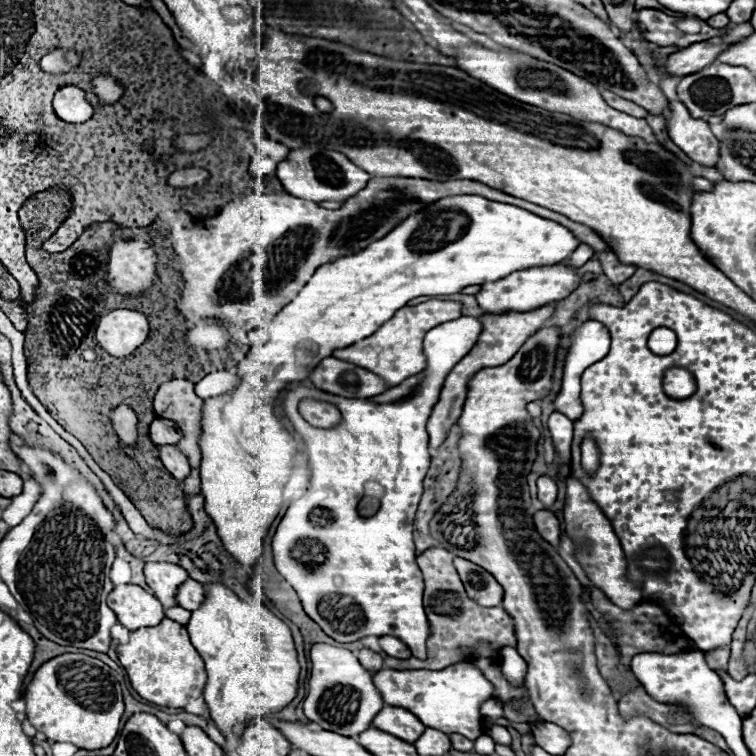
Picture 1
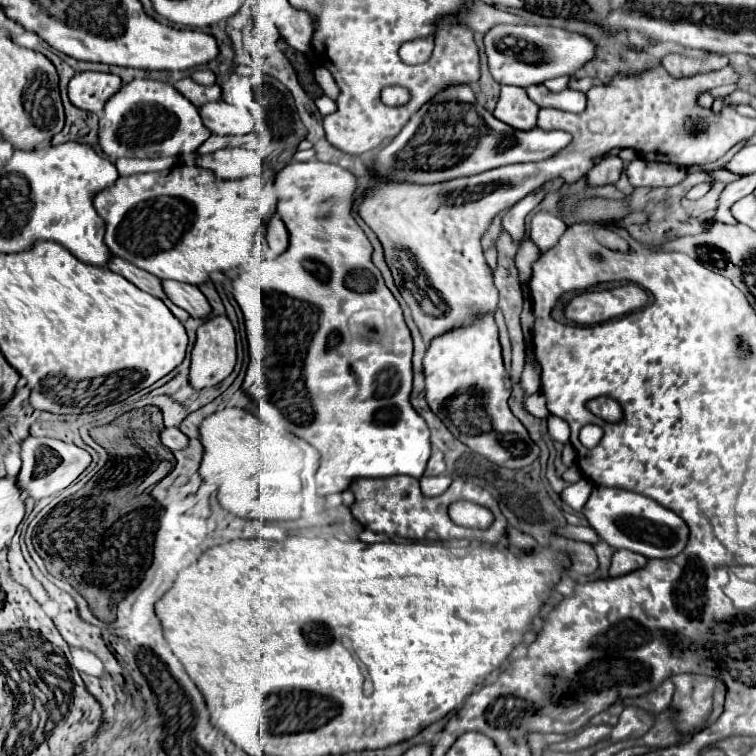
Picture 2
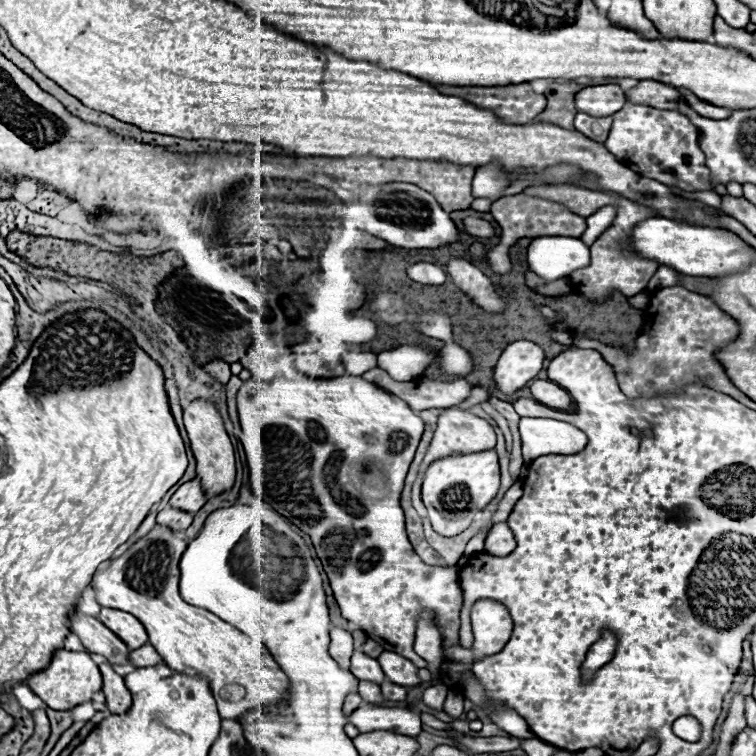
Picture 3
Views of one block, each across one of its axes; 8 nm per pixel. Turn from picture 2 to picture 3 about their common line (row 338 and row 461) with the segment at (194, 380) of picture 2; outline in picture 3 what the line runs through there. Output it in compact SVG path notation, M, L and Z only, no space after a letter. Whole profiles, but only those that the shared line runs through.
M194 400L184 408L184 424L190 438L190 448L196 458L196 478L200 480L204 494L208 498L214 498L218 494L228 492L234 486L234 474L236 474L234 446L224 430L218 410L208 400Z

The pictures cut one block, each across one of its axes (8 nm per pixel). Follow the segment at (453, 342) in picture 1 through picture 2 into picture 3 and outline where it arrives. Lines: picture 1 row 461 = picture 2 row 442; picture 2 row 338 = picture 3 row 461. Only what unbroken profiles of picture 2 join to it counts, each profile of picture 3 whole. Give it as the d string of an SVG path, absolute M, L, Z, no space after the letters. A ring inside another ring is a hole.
M252 346L252 348L248 350L248 354L246 354L240 362L242 362L244 368L248 368L248 370L252 372L252 376L250 376L250 380L246 380L246 382L240 386L240 390L238 390L238 416L240 416L242 432L244 432L244 430L246 430L246 432L260 432L260 440L262 440L262 446L264 446L264 464L266 464L266 470L264 470L264 474L266 474L266 490L264 490L262 500L268 502L276 512L280 512L282 516L286 516L290 522L294 522L300 530L304 530L304 532L312 538L312 544L314 544L314 548L316 548L316 554L318 554L318 558L322 560L322 566L324 566L324 570L326 570L326 574L328 574L328 578L330 578L330 586L332 586L334 598L336 598L336 602L338 602L338 606L340 606L340 610L342 610L342 616L344 616L348 622L352 622L352 624L356 624L358 628L362 628L372 640L388 644L394 652L402 654L404 658L410 658L418 668L426 668L426 660L420 658L420 656L414 652L414 626L416 626L416 618L418 618L418 612L420 612L420 610L424 610L424 608L436 610L436 612L438 612L438 628L440 628L442 644L450 646L450 648L444 648L444 658L442 658L442 664L440 664L440 674L442 674L442 678L446 680L446 684L448 684L448 686L458 686L459 684L462 694L464 694L468 700L472 700L476 706L480 706L480 708L494 720L494 724L496 724L498 728L502 728L502 730L506 730L506 732L510 732L510 734L514 734L514 736L534 736L534 734L528 730L526 722L524 722L516 712L506 710L506 708L500 710L500 712L488 710L486 696L484 696L484 688L480 688L480 686L476 684L476 680L474 680L474 675L468 673L472 672L472 666L474 666L476 660L500 652L500 650L504 648L504 642L508 642L508 638L512 636L512 620L508 618L508 612L506 612L504 606L500 606L498 602L488 602L488 600L476 601L470 614L472 634L474 634L474 644L472 644L472 648L464 648L464 646L460 646L460 644L458 644L458 646L452 646L454 642L458 642L458 630L456 630L456 628L460 628L458 612L460 612L460 606L462 606L462 598L460 598L462 592L460 592L460 588L458 588L458 570L456 570L456 568L440 568L440 566L428 566L428 564L424 564L424 562L414 554L414 550L412 550L412 546L410 546L410 542L408 542L406 528L404 528L404 512L402 512L402 508L400 508L400 494L402 494L404 478L406 478L406 472L408 472L408 468L410 468L410 464L412 464L416 446L418 446L418 442L420 442L420 438L422 438L422 432L424 432L424 422L422 422L422 418L420 418L402 398L394 396L392 392L388 392L388 390L384 390L384 388L380 388L380 386L376 386L376 384L372 384L372 382L368 382L368 380L364 380L364 378L360 378L360 376L308 378L308 376L296 372L294 366L292 366L292 362L288 362L284 356L282 356L282 358L268 356L268 354L264 354L264 352L262 352L260 348L256 348L256 346ZM298 480L308 480L308 484L310 484L310 488L312 488L312 496L314 496L314 500L316 500L318 504L290 504L290 484L294 484L294 482L298 482Z

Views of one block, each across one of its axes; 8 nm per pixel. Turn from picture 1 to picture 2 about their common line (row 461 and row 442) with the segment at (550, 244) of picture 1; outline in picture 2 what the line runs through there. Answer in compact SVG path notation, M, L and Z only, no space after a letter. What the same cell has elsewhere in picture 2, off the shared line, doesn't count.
M224 408L220 412L214 412L200 424L200 442L204 446L204 458L198 472L202 480L218 482L218 502L222 504L222 508L240 518L254 518L262 522L300 518L302 506L300 470L304 458L300 454L300 448L288 436L282 438L282 434L276 434L248 410Z

